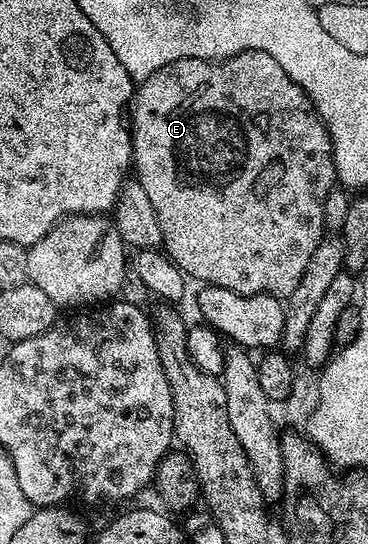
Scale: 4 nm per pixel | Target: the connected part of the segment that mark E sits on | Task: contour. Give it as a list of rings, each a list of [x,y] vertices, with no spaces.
[[[243,51],[219,61],[179,59],[158,69],[135,88],[130,104],[130,130],[134,175],[150,197],[150,204],[157,214],[164,234],[162,247],[168,258],[180,266],[185,276],[192,278],[193,275],[201,279],[201,284],[230,289],[239,295],[275,295],[281,301],[287,300],[288,295],[294,293],[298,281],[302,281],[302,269],[306,269],[310,253],[314,253],[314,249],[325,238],[324,206],[337,177],[328,127],[320,120],[320,114],[314,109],[306,92],[288,76],[286,69],[282,69],[282,65],[278,65],[270,53],[261,51]]]

